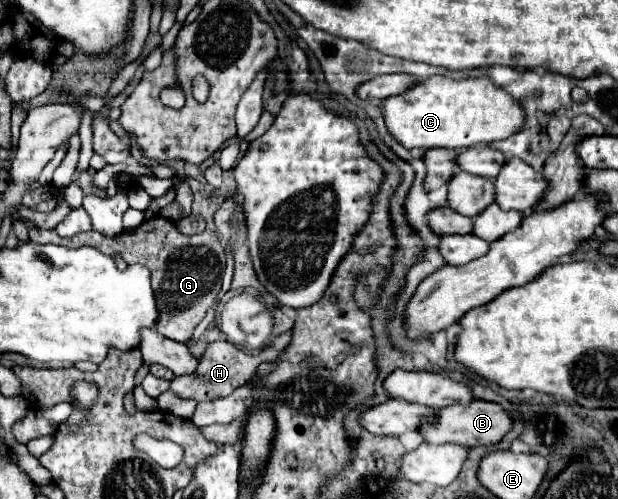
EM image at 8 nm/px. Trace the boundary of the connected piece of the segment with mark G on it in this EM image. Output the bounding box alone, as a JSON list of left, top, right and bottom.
[29,216,225,342]

